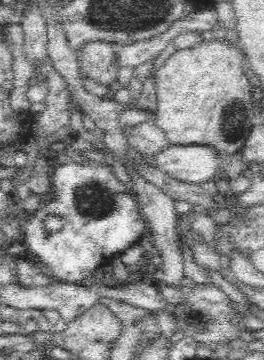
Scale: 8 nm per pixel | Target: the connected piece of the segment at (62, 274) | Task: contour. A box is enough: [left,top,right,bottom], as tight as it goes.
[21,160,148,284]

